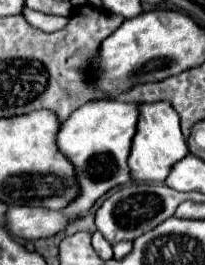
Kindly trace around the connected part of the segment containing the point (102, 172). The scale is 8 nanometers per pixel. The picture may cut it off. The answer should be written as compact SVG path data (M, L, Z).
M95 100L87 102L79 110L75 110L61 126L57 134L59 148L63 154L75 164L77 180L81 184L81 194L63 208L63 214L75 218L89 210L105 192L115 186L131 182L131 174L127 170L127 158L131 140L137 132L139 104L137 102L117 102L117 100Z

